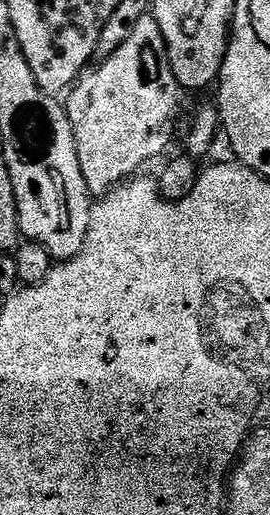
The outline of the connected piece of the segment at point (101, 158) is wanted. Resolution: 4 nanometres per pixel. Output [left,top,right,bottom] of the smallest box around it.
[64,17,184,197]

